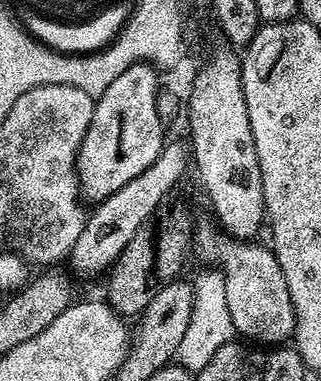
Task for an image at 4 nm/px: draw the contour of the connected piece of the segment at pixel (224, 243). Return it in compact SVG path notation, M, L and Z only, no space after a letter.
M213 227L197 229L196 252L204 259L215 260L219 264L215 265L224 277L228 314L232 314L235 333L258 346L285 345L294 335L294 311L280 262L276 262L273 251L265 243L262 245L250 240L235 240L221 227Z

